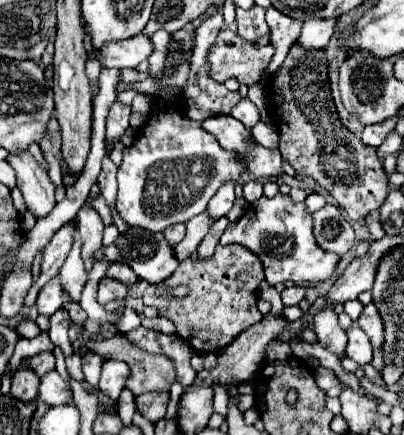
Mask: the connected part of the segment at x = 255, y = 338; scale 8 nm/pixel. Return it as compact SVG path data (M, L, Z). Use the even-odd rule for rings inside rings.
M268 313L260 323L252 325L250 329L246 329L244 333L240 333L238 339L236 339L234 343L230 343L230 345L218 355L218 367L216 367L216 369L212 369L212 371L200 371L194 383L196 383L196 385L206 385L206 387L212 387L212 383L218 383L218 385L222 385L222 387L230 387L230 385L238 385L238 383L248 381L248 379L250 379L250 381L256 379L256 375L258 375L260 367L262 367L262 359L264 359L262 351L266 349L266 345L268 345L270 341L274 341L274 339L284 331L286 323L288 323L288 321L286 321L284 315L272 315L272 313Z

